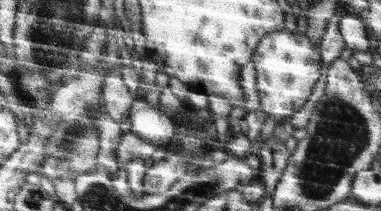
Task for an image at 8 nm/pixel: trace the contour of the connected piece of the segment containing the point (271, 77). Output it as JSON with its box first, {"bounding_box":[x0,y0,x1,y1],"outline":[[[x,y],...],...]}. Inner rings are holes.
{"bounding_box":[253,26,320,120],"outline":[[[294,26],[286,30],[276,30],[261,39],[253,64],[261,109],[268,118],[289,120],[294,112],[298,112],[306,104],[314,84],[320,78],[320,56],[316,47],[306,34],[298,32]]]}

